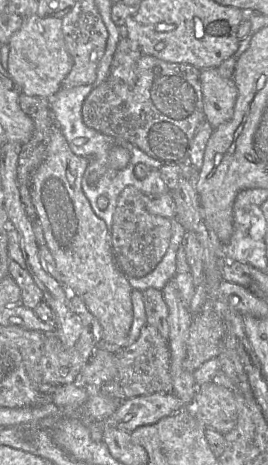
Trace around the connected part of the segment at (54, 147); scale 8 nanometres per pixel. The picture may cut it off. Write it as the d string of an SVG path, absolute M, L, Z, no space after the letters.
M55 123L46 157L31 178L31 198L36 209L36 220L44 231L46 246L61 274L61 284L71 295L83 299L102 327L100 344L79 375L81 384L89 389L99 389L115 380L117 375L115 356L125 347L133 319L133 288L115 261L112 236L106 223L97 217L83 192L82 180L87 166L88 160L71 151Z

